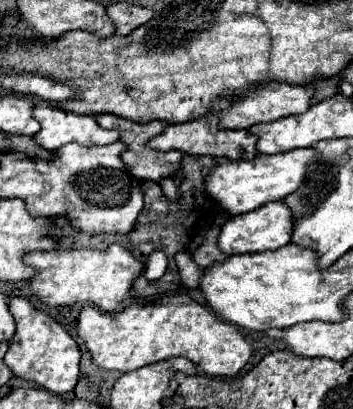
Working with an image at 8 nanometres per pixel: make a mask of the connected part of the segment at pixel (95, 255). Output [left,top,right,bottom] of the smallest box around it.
[24,244,144,312]

